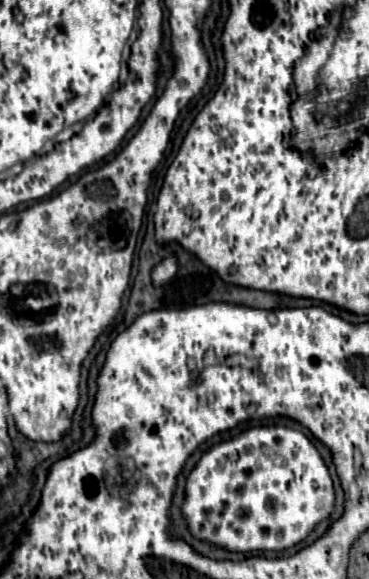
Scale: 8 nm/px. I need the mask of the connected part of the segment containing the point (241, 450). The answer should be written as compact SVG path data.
M260 426L212 446L188 476L182 512L192 534L232 552L286 550L328 518L334 490L310 438L286 426Z

